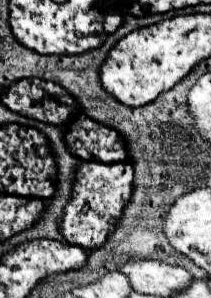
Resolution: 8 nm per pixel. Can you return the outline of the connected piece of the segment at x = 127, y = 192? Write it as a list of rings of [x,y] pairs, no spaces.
[[[79,161],[75,167],[75,179],[73,179],[73,191],[71,191],[71,199],[63,209],[63,215],[59,219],[59,229],[61,235],[67,239],[67,243],[71,245],[81,245],[83,249],[89,247],[99,247],[107,241],[107,235],[115,229],[117,219],[121,217],[123,207],[127,205],[129,197],[133,191],[133,169],[129,163],[121,161],[121,163],[101,163],[101,161]]]

